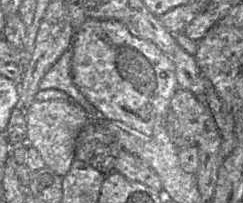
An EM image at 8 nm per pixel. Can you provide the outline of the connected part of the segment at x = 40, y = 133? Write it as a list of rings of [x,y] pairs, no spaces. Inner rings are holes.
[[[72,100],[34,101],[24,110],[27,122],[26,144],[37,149],[46,167],[64,177],[75,159],[76,139],[89,120],[87,113]]]

